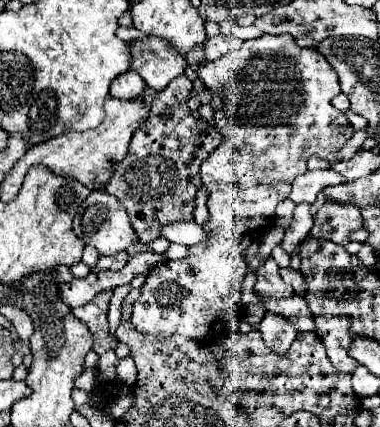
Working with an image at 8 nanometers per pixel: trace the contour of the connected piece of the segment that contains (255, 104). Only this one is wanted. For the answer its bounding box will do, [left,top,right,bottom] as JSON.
[131,35,353,341]

